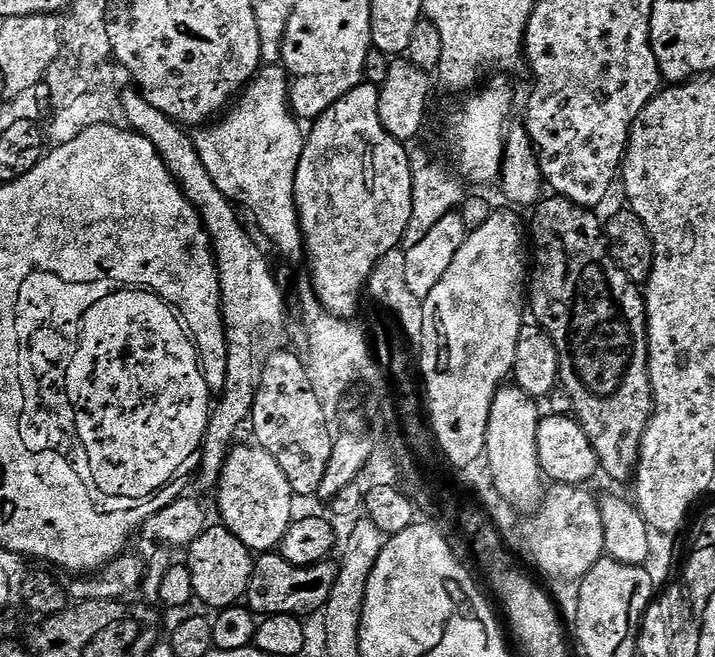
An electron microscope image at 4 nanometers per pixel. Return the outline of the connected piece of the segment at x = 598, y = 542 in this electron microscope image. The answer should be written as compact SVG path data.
M552 484L543 493L542 499L535 509L534 514L524 525L520 532L524 535L524 548L528 556L548 576L556 580L573 580L579 582L584 575L594 567L600 557L605 555L603 544L602 514L599 513L600 501L596 496L592 497L587 487L574 484Z

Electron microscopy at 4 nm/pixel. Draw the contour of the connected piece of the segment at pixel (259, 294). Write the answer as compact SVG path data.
M129 86L122 91L122 106L124 108L125 123L140 136L145 136L152 145L158 150L160 157L164 160L164 165L170 170L171 176L177 180L177 184L184 192L187 200L197 208L201 220L208 232L209 239L213 241L213 251L217 256L217 268L220 272L220 296L221 312L224 320L225 340L228 344L227 354L224 357L226 370L224 372L224 388L218 404L212 408L212 416L208 420L207 434L204 436L204 442L201 444L201 450L198 454L198 470L194 478L193 493L198 496L202 494L211 495L218 487L221 472L224 464L228 460L235 441L234 438L241 428L249 421L253 404L256 401L257 391L260 388L262 370L264 363L268 359L271 350L277 347L276 341L285 343L287 341L287 321L286 306L284 304L284 292L276 280L273 267L264 256L261 248L255 240L248 234L241 220L238 218L235 205L232 204L227 196L218 190L214 184L213 178L206 171L206 166L202 164L195 139L176 121L170 119L162 111L154 108L150 102L145 99L142 92L135 87Z

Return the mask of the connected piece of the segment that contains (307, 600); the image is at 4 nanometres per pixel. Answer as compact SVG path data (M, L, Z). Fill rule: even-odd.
M278 552L261 553L254 562L250 586L245 596L248 609L256 616L307 616L321 611L336 581L337 565L331 561L307 564L306 567L286 562Z

